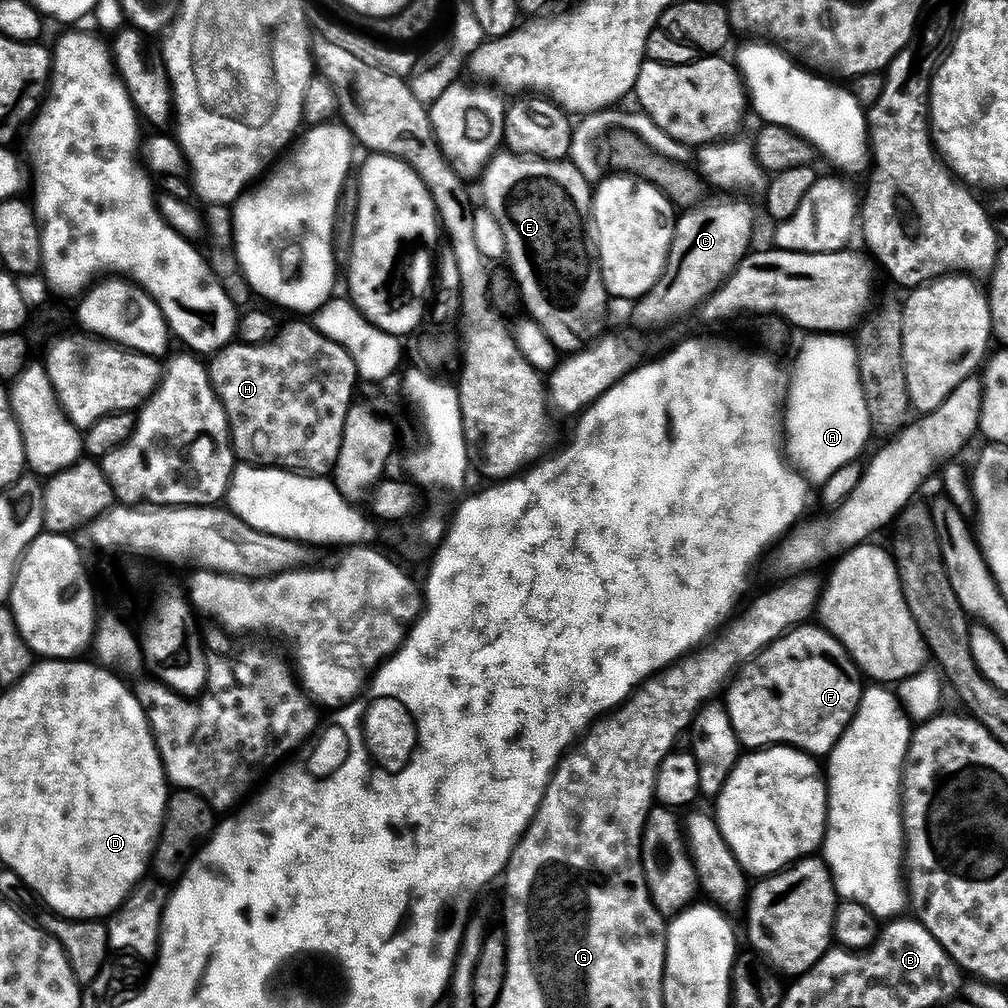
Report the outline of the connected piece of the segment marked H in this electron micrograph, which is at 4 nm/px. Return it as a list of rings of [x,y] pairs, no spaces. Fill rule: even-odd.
[[[311,323],[292,324],[289,328],[281,327],[278,332],[278,337],[267,344],[233,342],[220,353],[213,355],[211,360],[207,365],[208,376],[212,379],[216,396],[220,399],[220,403],[223,404],[228,415],[226,424],[230,429],[230,443],[235,455],[243,463],[255,464],[258,468],[287,468],[290,472],[298,472],[306,476],[322,476],[328,478],[335,473],[338,456],[342,450],[342,434],[346,426],[346,418],[350,414],[354,401],[357,399],[356,384],[358,385],[358,375],[356,373],[354,359],[351,358],[346,349],[340,346],[338,342],[324,337]]]

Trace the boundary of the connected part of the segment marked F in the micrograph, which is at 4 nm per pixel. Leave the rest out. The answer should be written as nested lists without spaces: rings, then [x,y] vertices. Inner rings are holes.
[[[797,626],[753,658],[726,689],[726,707],[734,734],[748,750],[796,748],[813,758],[826,758],[850,726],[860,705],[865,685],[850,654],[823,627]]]

